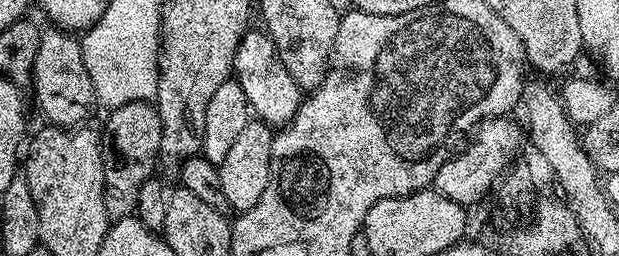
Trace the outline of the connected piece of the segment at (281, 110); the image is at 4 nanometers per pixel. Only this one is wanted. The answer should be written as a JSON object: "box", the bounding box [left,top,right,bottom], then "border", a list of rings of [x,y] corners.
{"box":[232,30,304,126],"border":[[[247,30],[236,50],[232,76],[237,80],[240,90],[244,90],[244,98],[248,98],[251,113],[257,119],[271,126],[285,126],[293,120],[296,110],[302,104],[304,92],[292,74],[284,70],[284,62],[280,62],[270,35],[265,30],[254,31]]]}

